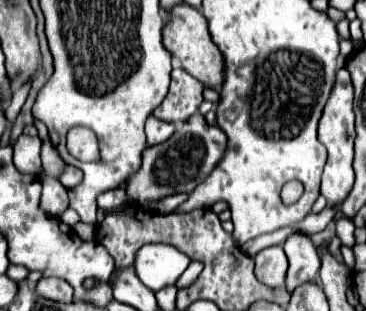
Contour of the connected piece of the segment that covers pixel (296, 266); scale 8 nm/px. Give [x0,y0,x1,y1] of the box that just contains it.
[283,234,321,294]

